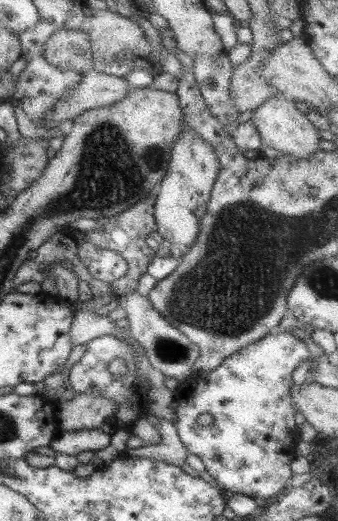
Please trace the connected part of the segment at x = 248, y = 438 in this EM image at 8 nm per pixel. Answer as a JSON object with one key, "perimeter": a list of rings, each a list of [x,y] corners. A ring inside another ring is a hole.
{"perimeter":[[[278,331],[238,349],[215,369],[208,372],[192,371],[183,381],[177,383],[173,392],[176,403],[173,417],[178,438],[188,453],[199,457],[219,489],[241,493],[260,502],[267,497],[273,497],[286,486],[293,474],[290,463],[296,457],[295,446],[299,440],[293,420],[295,409],[288,392],[292,387],[291,373],[309,358],[313,358],[313,355],[291,331]],[[201,414],[211,416],[212,422],[209,426],[196,423]]]}

